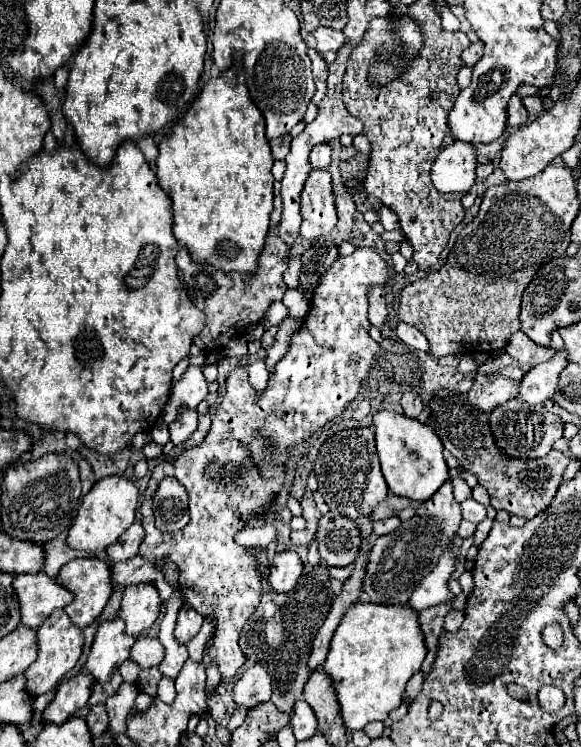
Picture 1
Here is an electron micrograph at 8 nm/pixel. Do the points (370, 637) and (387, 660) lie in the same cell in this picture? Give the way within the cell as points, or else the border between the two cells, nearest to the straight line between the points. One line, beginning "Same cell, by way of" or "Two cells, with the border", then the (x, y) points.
Same cell, by way of (377, 647)

